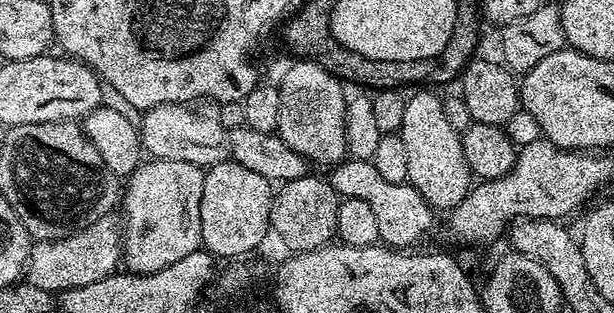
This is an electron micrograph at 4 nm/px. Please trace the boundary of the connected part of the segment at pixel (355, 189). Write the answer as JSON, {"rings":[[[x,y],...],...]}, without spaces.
{"rings":[[[346,158],[328,172],[329,184],[336,189],[341,199],[358,199],[371,205],[375,221],[379,225],[379,240],[384,246],[394,249],[413,249],[417,242],[433,227],[435,212],[423,201],[423,197],[408,181],[387,181],[375,169],[371,161]]]}

